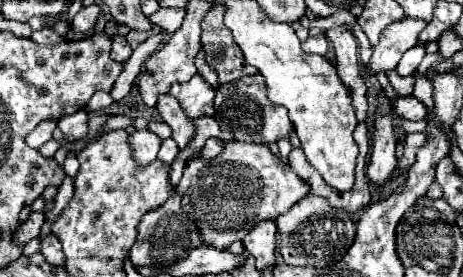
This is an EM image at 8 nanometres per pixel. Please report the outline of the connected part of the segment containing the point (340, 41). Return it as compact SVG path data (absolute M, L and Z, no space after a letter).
M334 26L334 28L326 30L326 36L336 50L338 76L340 76L342 84L346 84L346 88L350 88L352 104L356 110L356 120L358 120L358 124L362 124L366 120L368 100L366 100L366 84L360 78L362 74L358 70L358 64L360 64L358 62L358 42L352 36L352 32L348 30L348 26Z

